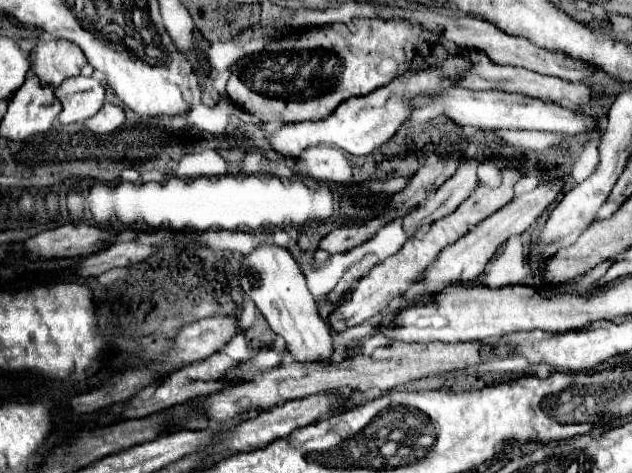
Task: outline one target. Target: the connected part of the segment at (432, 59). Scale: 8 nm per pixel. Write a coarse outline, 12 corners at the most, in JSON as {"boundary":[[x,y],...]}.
{"boundary":[[440,44],[432,48],[428,58],[414,58],[412,64],[440,64],[448,52]]}

